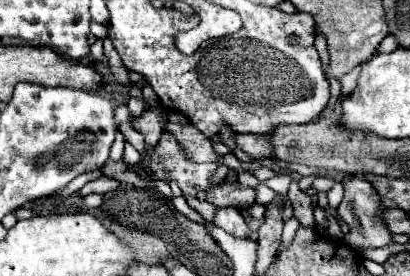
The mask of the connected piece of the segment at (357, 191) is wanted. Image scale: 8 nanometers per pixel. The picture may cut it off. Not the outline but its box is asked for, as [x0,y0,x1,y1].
[338,178,394,250]

